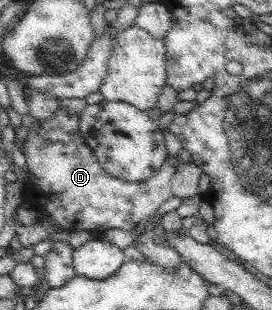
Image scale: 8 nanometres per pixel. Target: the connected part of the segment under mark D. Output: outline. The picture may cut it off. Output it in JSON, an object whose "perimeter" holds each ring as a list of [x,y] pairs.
{"perimeter":[[[59,107],[58,111],[54,113],[54,117],[52,119],[48,119],[48,121],[39,121],[34,124],[30,131],[28,131],[27,138],[25,139],[25,156],[26,156],[26,179],[29,181],[24,185],[24,194],[25,200],[30,202],[30,207],[34,208],[34,211],[38,211],[38,227],[46,227],[46,235],[42,235],[42,239],[46,239],[46,243],[50,243],[50,251],[46,251],[46,263],[44,274],[46,280],[48,280],[51,288],[62,287],[68,283],[68,281],[77,277],[75,269],[73,268],[73,249],[70,247],[70,235],[78,235],[78,231],[83,229],[84,231],[89,231],[90,238],[89,240],[99,240],[100,236],[105,233],[107,229],[124,229],[124,231],[134,231],[142,223],[142,221],[148,221],[151,217],[156,215],[156,211],[162,207],[162,203],[166,203],[170,197],[173,196],[173,191],[171,188],[173,175],[176,173],[177,164],[179,163],[178,157],[173,157],[169,155],[168,159],[160,166],[160,169],[156,174],[152,175],[148,179],[145,179],[141,182],[129,182],[126,180],[118,179],[113,175],[106,173],[101,164],[97,162],[92,153],[92,148],[88,146],[83,137],[81,136],[81,132],[79,131],[79,116],[76,114],[68,114],[68,112],[64,112],[64,110]]]}

